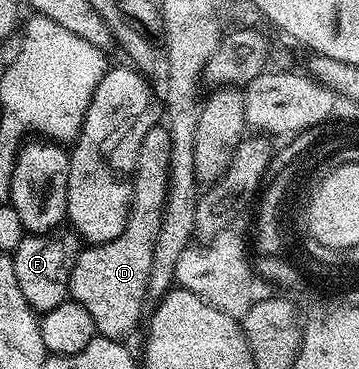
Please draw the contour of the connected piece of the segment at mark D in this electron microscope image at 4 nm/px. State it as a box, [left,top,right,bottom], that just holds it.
[69,125,171,340]

